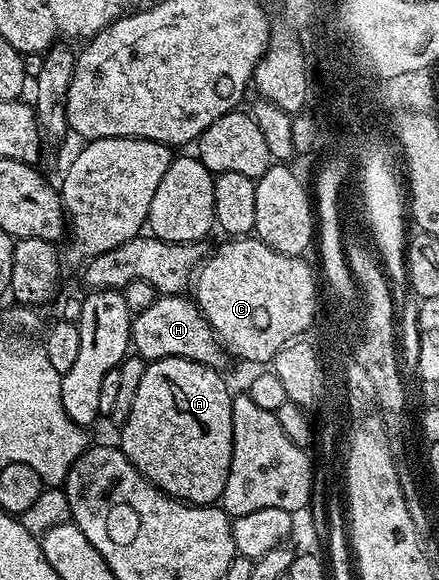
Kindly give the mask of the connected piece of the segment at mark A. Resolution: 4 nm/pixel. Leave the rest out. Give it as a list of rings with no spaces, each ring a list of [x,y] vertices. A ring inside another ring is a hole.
[[[166,357],[150,362],[145,375],[141,375],[141,383],[137,383],[133,411],[121,426],[121,448],[133,467],[137,467],[137,471],[152,481],[162,493],[186,501],[189,505],[216,504],[222,498],[225,483],[229,479],[233,455],[233,393],[227,390],[223,375],[220,370],[180,357]]]

